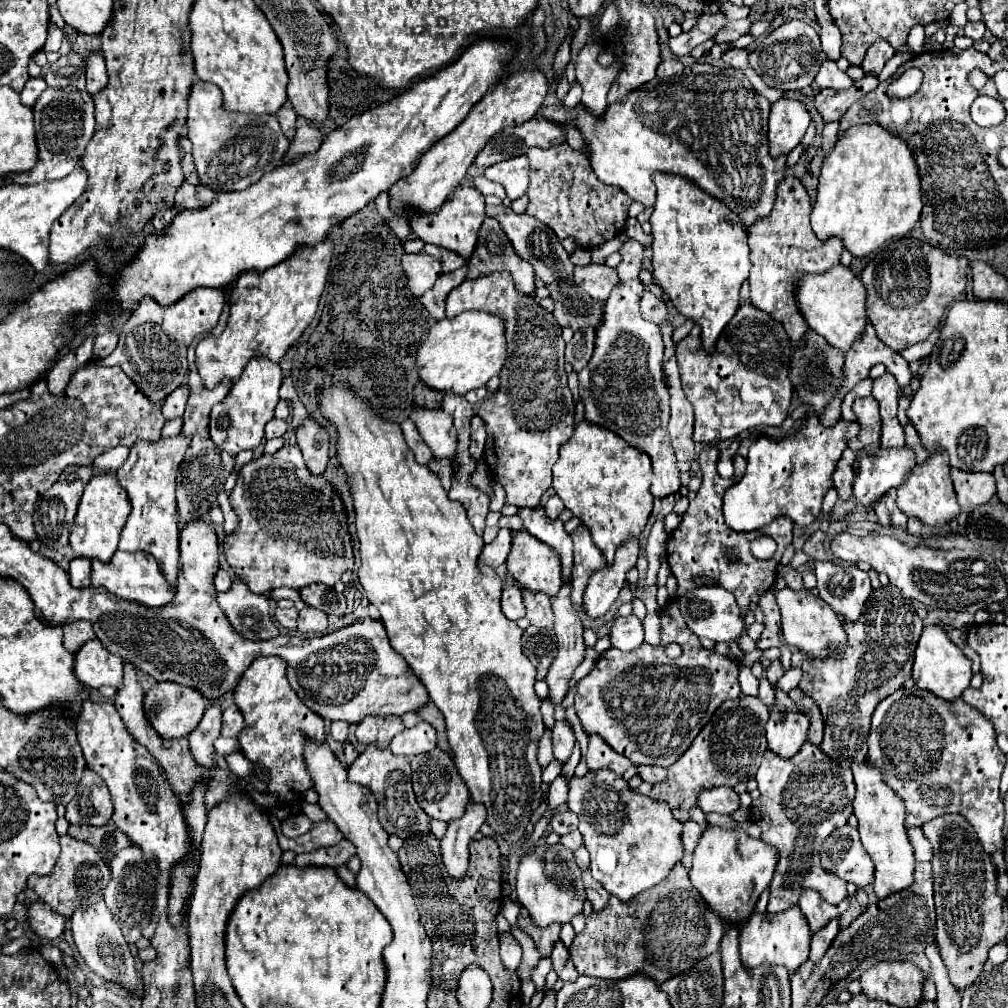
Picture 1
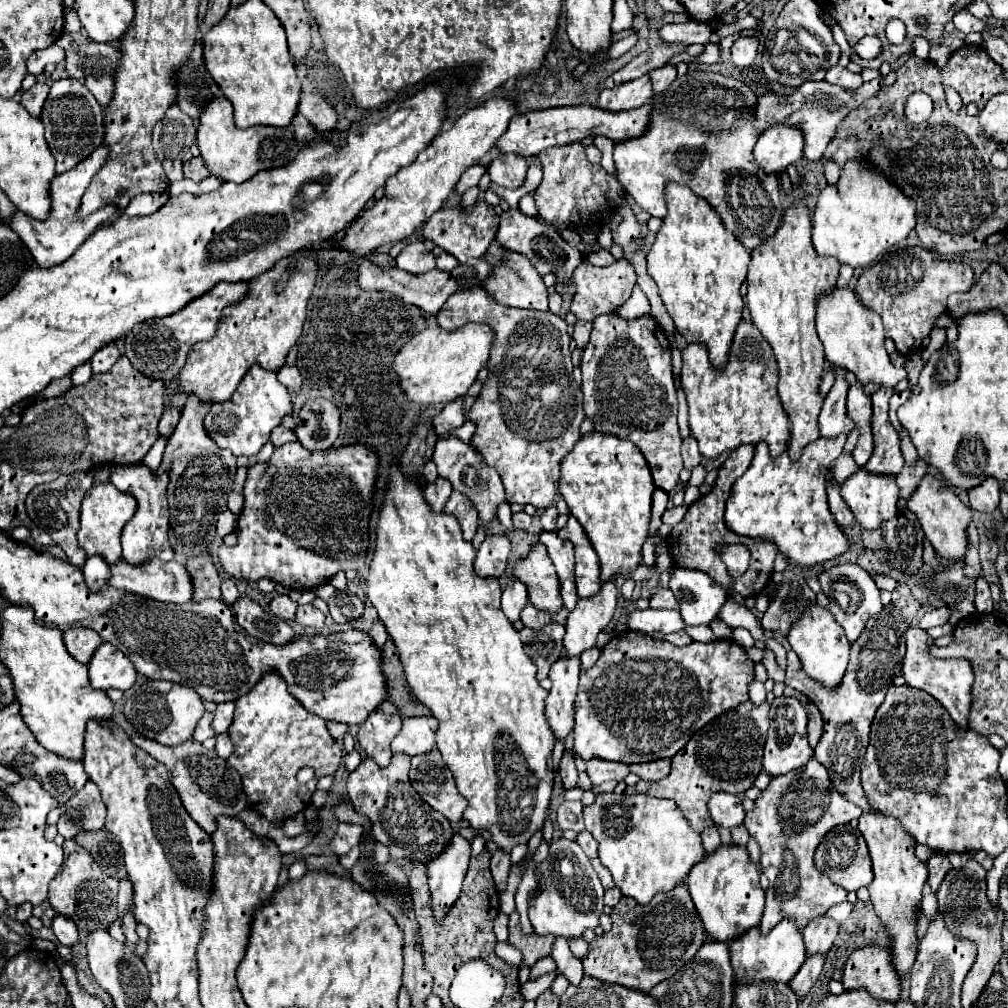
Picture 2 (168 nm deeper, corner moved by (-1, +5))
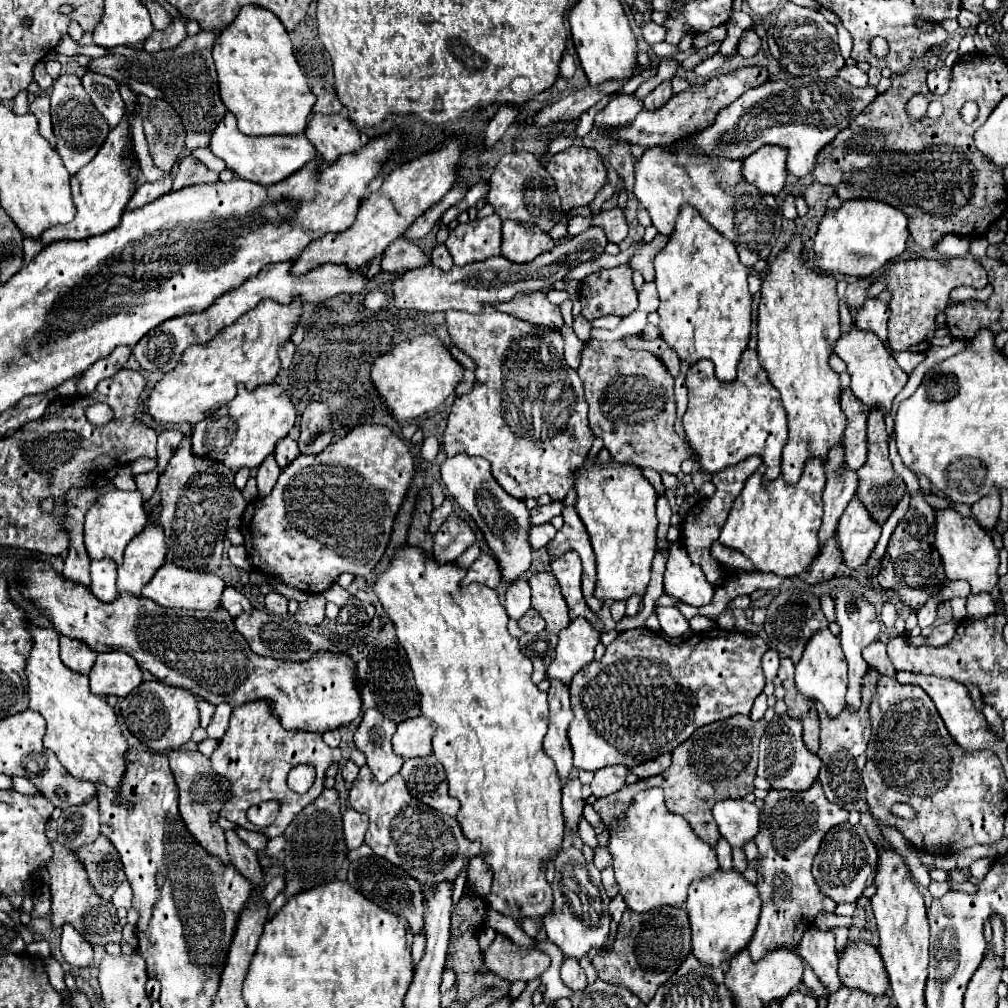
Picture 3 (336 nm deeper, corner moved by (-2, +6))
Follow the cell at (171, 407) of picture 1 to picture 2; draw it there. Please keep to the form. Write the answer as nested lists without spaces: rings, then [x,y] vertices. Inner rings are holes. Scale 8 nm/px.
[[[174,404],[166,406],[166,410],[162,414],[162,420],[160,420],[160,426],[158,426],[160,434],[162,436],[170,436],[172,430],[176,428],[176,424],[178,424],[178,418],[180,418],[180,408],[174,406]]]

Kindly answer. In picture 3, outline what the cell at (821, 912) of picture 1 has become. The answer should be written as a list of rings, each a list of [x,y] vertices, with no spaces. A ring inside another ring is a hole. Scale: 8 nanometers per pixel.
[[[815,927],[807,929],[795,951],[813,967],[815,975],[827,989],[827,995],[833,995],[841,987],[841,981],[837,977],[839,959],[835,951],[835,937],[831,931],[819,931]]]

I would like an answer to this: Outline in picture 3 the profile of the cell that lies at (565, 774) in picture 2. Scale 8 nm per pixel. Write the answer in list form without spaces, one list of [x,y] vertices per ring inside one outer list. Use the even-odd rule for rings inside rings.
[[[567,779],[563,785],[563,817],[565,817],[565,827],[571,833],[579,831],[583,805],[585,803],[581,797],[581,781],[579,779]]]

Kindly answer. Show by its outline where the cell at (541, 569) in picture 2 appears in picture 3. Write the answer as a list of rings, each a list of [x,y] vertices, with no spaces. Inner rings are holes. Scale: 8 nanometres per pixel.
[[[537,573],[529,579],[529,585],[533,591],[533,609],[545,619],[547,631],[557,635],[571,623],[559,583],[555,583],[555,577],[551,573]]]

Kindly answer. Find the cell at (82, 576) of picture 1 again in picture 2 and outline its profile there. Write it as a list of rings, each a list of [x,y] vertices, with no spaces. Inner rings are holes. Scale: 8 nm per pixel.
[[[88,556],[84,566],[82,566],[82,574],[84,574],[84,580],[86,580],[88,588],[96,592],[110,578],[110,566],[102,558],[98,558],[98,556],[94,556],[94,558]]]

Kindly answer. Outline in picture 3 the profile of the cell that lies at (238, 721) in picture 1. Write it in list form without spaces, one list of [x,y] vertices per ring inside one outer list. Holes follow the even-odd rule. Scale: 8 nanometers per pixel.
[[[217,705],[215,715],[207,725],[207,735],[213,739],[221,739],[229,727],[229,717],[231,717],[231,705]]]

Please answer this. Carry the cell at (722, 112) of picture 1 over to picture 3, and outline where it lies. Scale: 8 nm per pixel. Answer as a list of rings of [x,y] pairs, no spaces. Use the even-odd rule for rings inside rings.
[[[649,147],[645,155],[635,163],[635,197],[651,215],[653,227],[671,237],[675,231],[675,219],[683,205],[691,205],[699,215],[709,221],[723,237],[737,245],[739,259],[751,267],[759,261],[767,261],[775,239],[781,233],[781,209],[773,195],[761,195],[755,187],[743,183],[741,161],[723,157],[705,157],[699,153],[679,151],[671,153],[663,147]]]

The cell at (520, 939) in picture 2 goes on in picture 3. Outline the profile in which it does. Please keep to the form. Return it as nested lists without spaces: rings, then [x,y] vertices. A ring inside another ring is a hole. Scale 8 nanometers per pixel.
[[[497,935],[495,941],[483,951],[487,971],[495,973],[509,983],[515,981],[533,981],[549,967],[549,955],[535,949],[525,949],[515,945],[503,935]]]

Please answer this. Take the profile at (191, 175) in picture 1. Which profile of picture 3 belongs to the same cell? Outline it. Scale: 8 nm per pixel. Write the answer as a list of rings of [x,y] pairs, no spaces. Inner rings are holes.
[[[187,155],[179,161],[179,169],[173,181],[173,189],[183,189],[195,183],[215,183],[219,181],[219,175],[213,173],[211,169],[207,169],[199,159],[195,159],[193,155]]]

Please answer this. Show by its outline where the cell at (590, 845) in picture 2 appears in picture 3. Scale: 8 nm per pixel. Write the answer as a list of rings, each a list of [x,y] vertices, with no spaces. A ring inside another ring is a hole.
[[[597,847],[597,849],[595,849],[595,867],[603,871],[603,869],[609,867],[611,863],[613,863],[613,857],[611,857],[609,849],[607,849],[607,847]]]

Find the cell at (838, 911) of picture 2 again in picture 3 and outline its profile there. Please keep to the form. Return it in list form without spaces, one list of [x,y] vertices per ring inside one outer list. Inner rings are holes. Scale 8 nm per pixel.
[[[819,913],[819,917],[815,917],[813,925],[823,931],[833,929],[833,927],[851,927],[852,917],[839,917],[835,913]]]

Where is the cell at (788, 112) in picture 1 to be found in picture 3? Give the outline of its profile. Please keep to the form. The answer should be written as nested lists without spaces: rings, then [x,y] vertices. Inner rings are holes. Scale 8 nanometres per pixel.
[[[761,147],[751,157],[743,159],[743,181],[757,187],[763,195],[779,195],[785,185],[787,151],[781,147]]]

